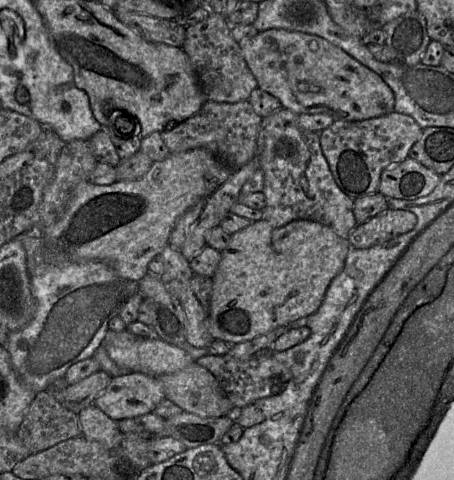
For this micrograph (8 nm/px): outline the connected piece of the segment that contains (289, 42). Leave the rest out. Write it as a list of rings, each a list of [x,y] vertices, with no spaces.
[[[269,29],[265,31],[260,31],[257,35],[249,39],[243,39],[238,42],[242,55],[247,63],[247,66],[251,70],[252,74],[257,80],[257,87],[265,92],[268,92],[272,96],[276,97],[283,108],[288,109],[298,115],[300,114],[317,114],[326,113],[332,116],[335,120],[345,120],[345,121],[359,121],[366,120],[370,118],[376,118],[389,114],[394,111],[395,98],[391,88],[383,81],[383,79],[362,65],[360,62],[355,60],[353,57],[348,55],[345,51],[337,46],[332,45],[327,40],[320,38],[318,36],[307,34],[303,32],[289,31],[285,29]]]

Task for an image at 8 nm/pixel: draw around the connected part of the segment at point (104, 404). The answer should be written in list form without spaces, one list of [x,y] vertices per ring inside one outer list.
[[[129,373],[112,378],[94,405],[118,422],[153,413],[164,399],[165,389],[158,377]]]

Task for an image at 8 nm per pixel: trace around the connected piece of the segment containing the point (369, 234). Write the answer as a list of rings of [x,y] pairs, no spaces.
[[[389,208],[366,222],[357,224],[347,240],[350,247],[370,248],[412,230],[416,223],[417,217],[414,213]]]

